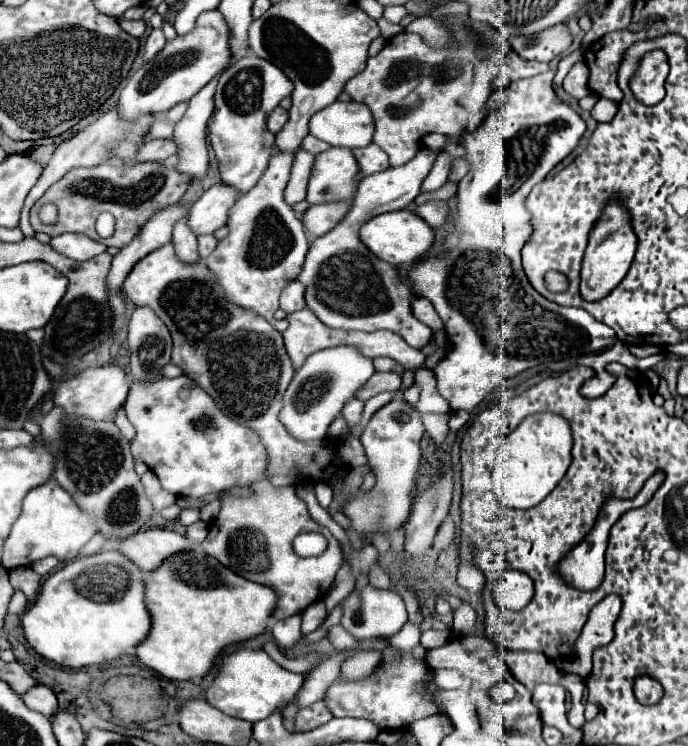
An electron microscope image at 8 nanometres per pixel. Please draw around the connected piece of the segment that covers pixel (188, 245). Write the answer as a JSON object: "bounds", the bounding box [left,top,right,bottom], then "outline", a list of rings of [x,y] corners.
{"bounds":[172,218,200,264],"outline":[[[182,218],[182,220],[174,226],[172,244],[174,244],[174,248],[176,248],[176,256],[178,256],[180,262],[184,262],[184,264],[196,264],[196,262],[200,262],[198,246],[196,246],[196,236],[194,236],[192,230],[186,226],[186,218]]]}

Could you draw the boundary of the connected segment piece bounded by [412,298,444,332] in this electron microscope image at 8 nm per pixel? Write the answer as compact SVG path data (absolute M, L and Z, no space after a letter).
M416 298L416 300L412 302L412 314L414 314L420 322L424 322L426 326L430 326L434 332L444 330L444 324L442 324L440 316L436 314L434 306L432 306L428 300L424 300L424 298Z

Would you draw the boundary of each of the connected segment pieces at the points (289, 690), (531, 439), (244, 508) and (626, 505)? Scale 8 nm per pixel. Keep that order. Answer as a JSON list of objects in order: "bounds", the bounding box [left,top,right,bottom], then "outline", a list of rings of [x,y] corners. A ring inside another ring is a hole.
[{"bounds":[206,646,304,722],"outline":[[[240,646],[224,656],[218,676],[206,690],[206,700],[228,716],[258,722],[268,718],[276,708],[290,704],[296,692],[300,690],[302,682],[304,678],[300,674],[288,672],[282,666],[278,666],[264,650],[252,650],[248,646]]]},{"bounds":[496,412,572,508],"outline":[[[554,412],[528,416],[506,438],[506,480],[496,482],[496,494],[508,508],[532,508],[542,502],[572,464],[572,428],[566,418]]]},{"bounds":[202,480,344,620],"outline":[[[266,480],[250,488],[250,498],[222,498],[222,510],[216,520],[210,522],[210,532],[202,542],[202,548],[208,556],[218,558],[242,578],[250,578],[262,586],[272,588],[278,598],[272,612],[274,620],[302,614],[310,604],[322,600],[328,594],[336,572],[344,562],[338,540],[326,526],[310,518],[308,508],[304,500],[296,496],[294,486],[276,488]],[[302,532],[322,532],[328,538],[328,550],[316,558],[296,556],[292,550],[292,540]]]},{"bounds":[560,474,664,590],"outline":[[[662,474],[652,476],[652,478],[644,484],[644,488],[638,492],[638,496],[632,498],[632,500],[620,500],[618,498],[609,498],[606,500],[604,510],[602,510],[600,518],[596,520],[596,528],[594,528],[594,532],[588,534],[588,538],[584,538],[584,542],[580,542],[580,544],[568,554],[568,558],[560,564],[560,574],[562,574],[562,578],[564,578],[570,586],[574,586],[574,588],[578,588],[578,590],[594,590],[594,588],[600,586],[600,582],[602,582],[602,574],[604,574],[604,552],[606,552],[606,546],[608,546],[608,534],[610,534],[610,528],[612,528],[614,522],[620,518],[620,514],[644,506],[644,504],[652,498],[652,494],[656,492],[656,488],[660,486],[662,478],[664,478]]]}]

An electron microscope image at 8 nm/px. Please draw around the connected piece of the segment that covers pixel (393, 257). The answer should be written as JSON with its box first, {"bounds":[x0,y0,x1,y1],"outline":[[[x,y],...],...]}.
{"bounds":[360,210,434,266],"outline":[[[396,210],[396,212],[386,212],[380,216],[374,216],[372,220],[368,220],[362,228],[360,228],[360,240],[362,244],[380,260],[398,266],[398,264],[414,264],[420,258],[424,258],[424,254],[430,250],[432,242],[434,242],[434,230],[422,220],[418,218],[414,212],[410,210]]]}

